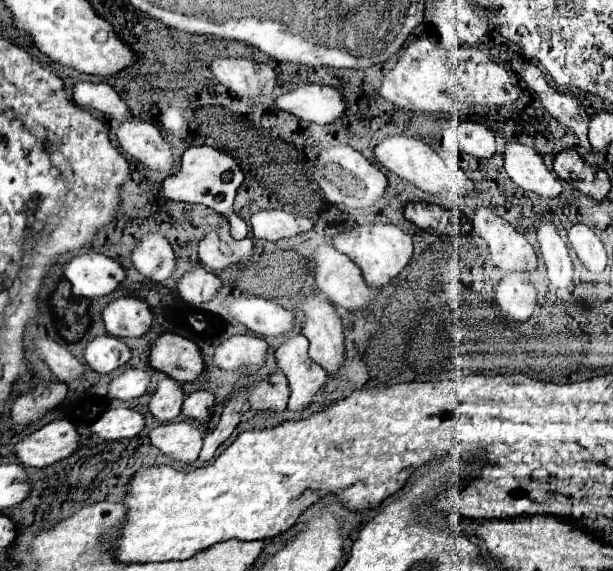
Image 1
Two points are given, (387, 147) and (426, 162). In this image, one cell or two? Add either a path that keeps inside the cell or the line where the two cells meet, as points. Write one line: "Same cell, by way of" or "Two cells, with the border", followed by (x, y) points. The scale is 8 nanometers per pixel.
Same cell, by way of (407, 154)

